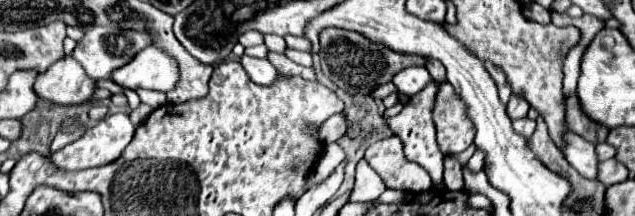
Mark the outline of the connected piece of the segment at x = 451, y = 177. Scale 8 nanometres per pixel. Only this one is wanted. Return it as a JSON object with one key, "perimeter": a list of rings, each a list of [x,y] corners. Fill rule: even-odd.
{"perimeter":[[[453,154],[445,156],[445,186],[447,190],[463,190],[463,176],[461,176],[461,164]]]}

